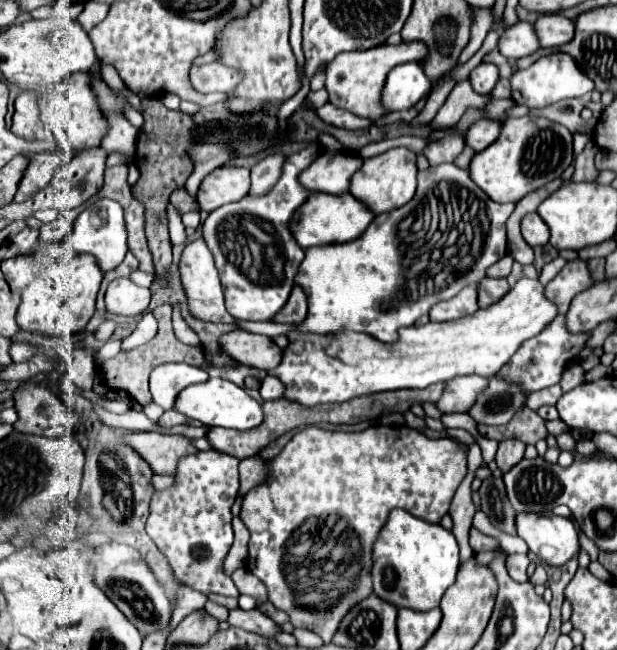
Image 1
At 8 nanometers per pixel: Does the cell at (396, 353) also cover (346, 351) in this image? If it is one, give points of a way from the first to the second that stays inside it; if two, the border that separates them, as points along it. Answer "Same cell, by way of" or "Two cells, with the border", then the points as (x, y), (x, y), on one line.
Same cell, by way of (371, 348)

